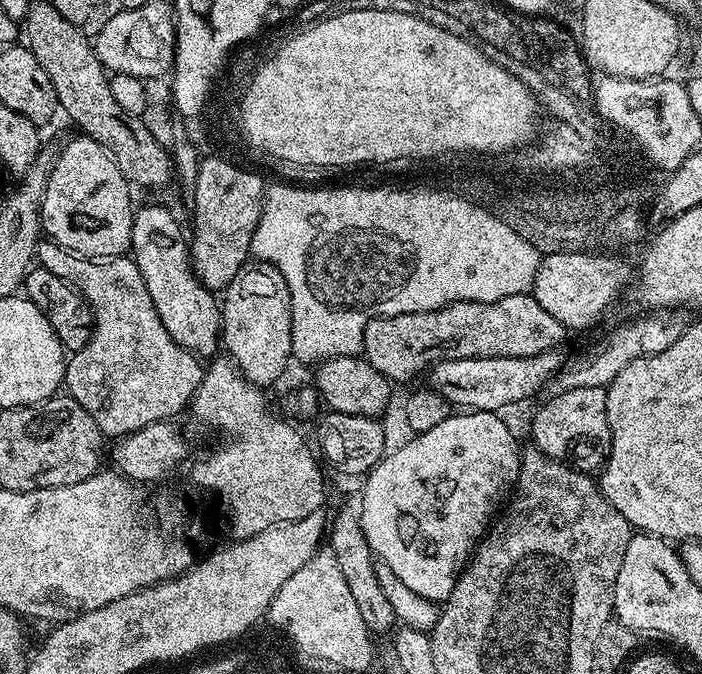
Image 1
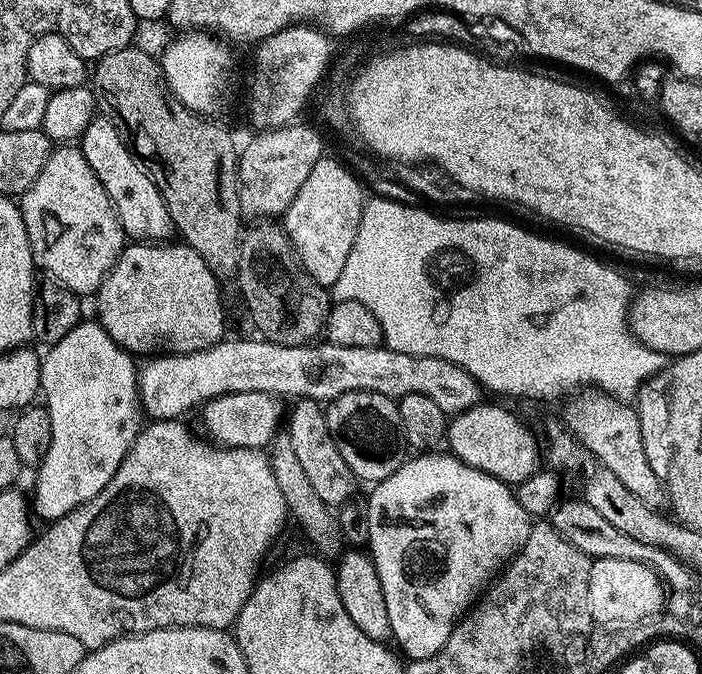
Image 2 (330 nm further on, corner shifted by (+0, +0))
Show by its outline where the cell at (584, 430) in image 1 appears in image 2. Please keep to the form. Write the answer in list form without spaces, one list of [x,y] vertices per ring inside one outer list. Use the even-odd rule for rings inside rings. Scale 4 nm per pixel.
[[[481,402],[451,417],[446,448],[451,455],[466,462],[466,466],[474,466],[474,470],[482,470],[509,486],[526,482],[542,464],[541,441],[536,441],[535,434],[500,404]]]

